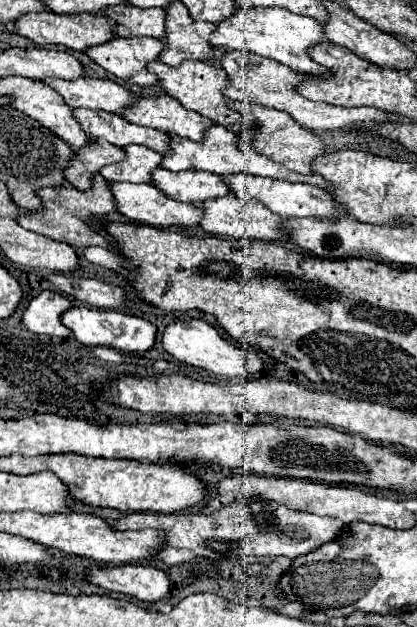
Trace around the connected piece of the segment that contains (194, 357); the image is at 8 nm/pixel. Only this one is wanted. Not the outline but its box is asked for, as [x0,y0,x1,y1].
[162,320,248,376]

